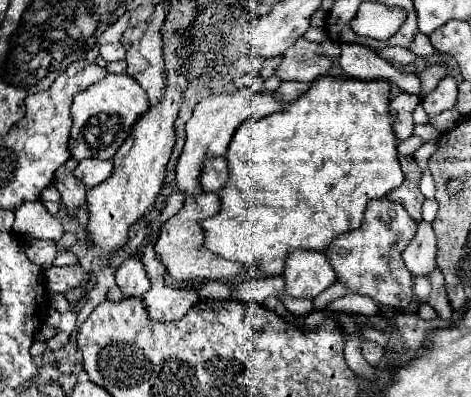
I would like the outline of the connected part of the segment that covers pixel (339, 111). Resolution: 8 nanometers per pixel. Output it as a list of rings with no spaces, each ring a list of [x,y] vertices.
[[[321,76],[283,112],[243,122],[231,138],[227,162],[229,180],[219,190],[221,212],[199,222],[205,232],[203,246],[227,260],[241,262],[249,272],[279,276],[289,252],[297,248],[323,252],[339,234],[361,226],[369,200],[383,198],[401,186],[403,172],[397,158],[397,136],[391,128],[389,84]]]

